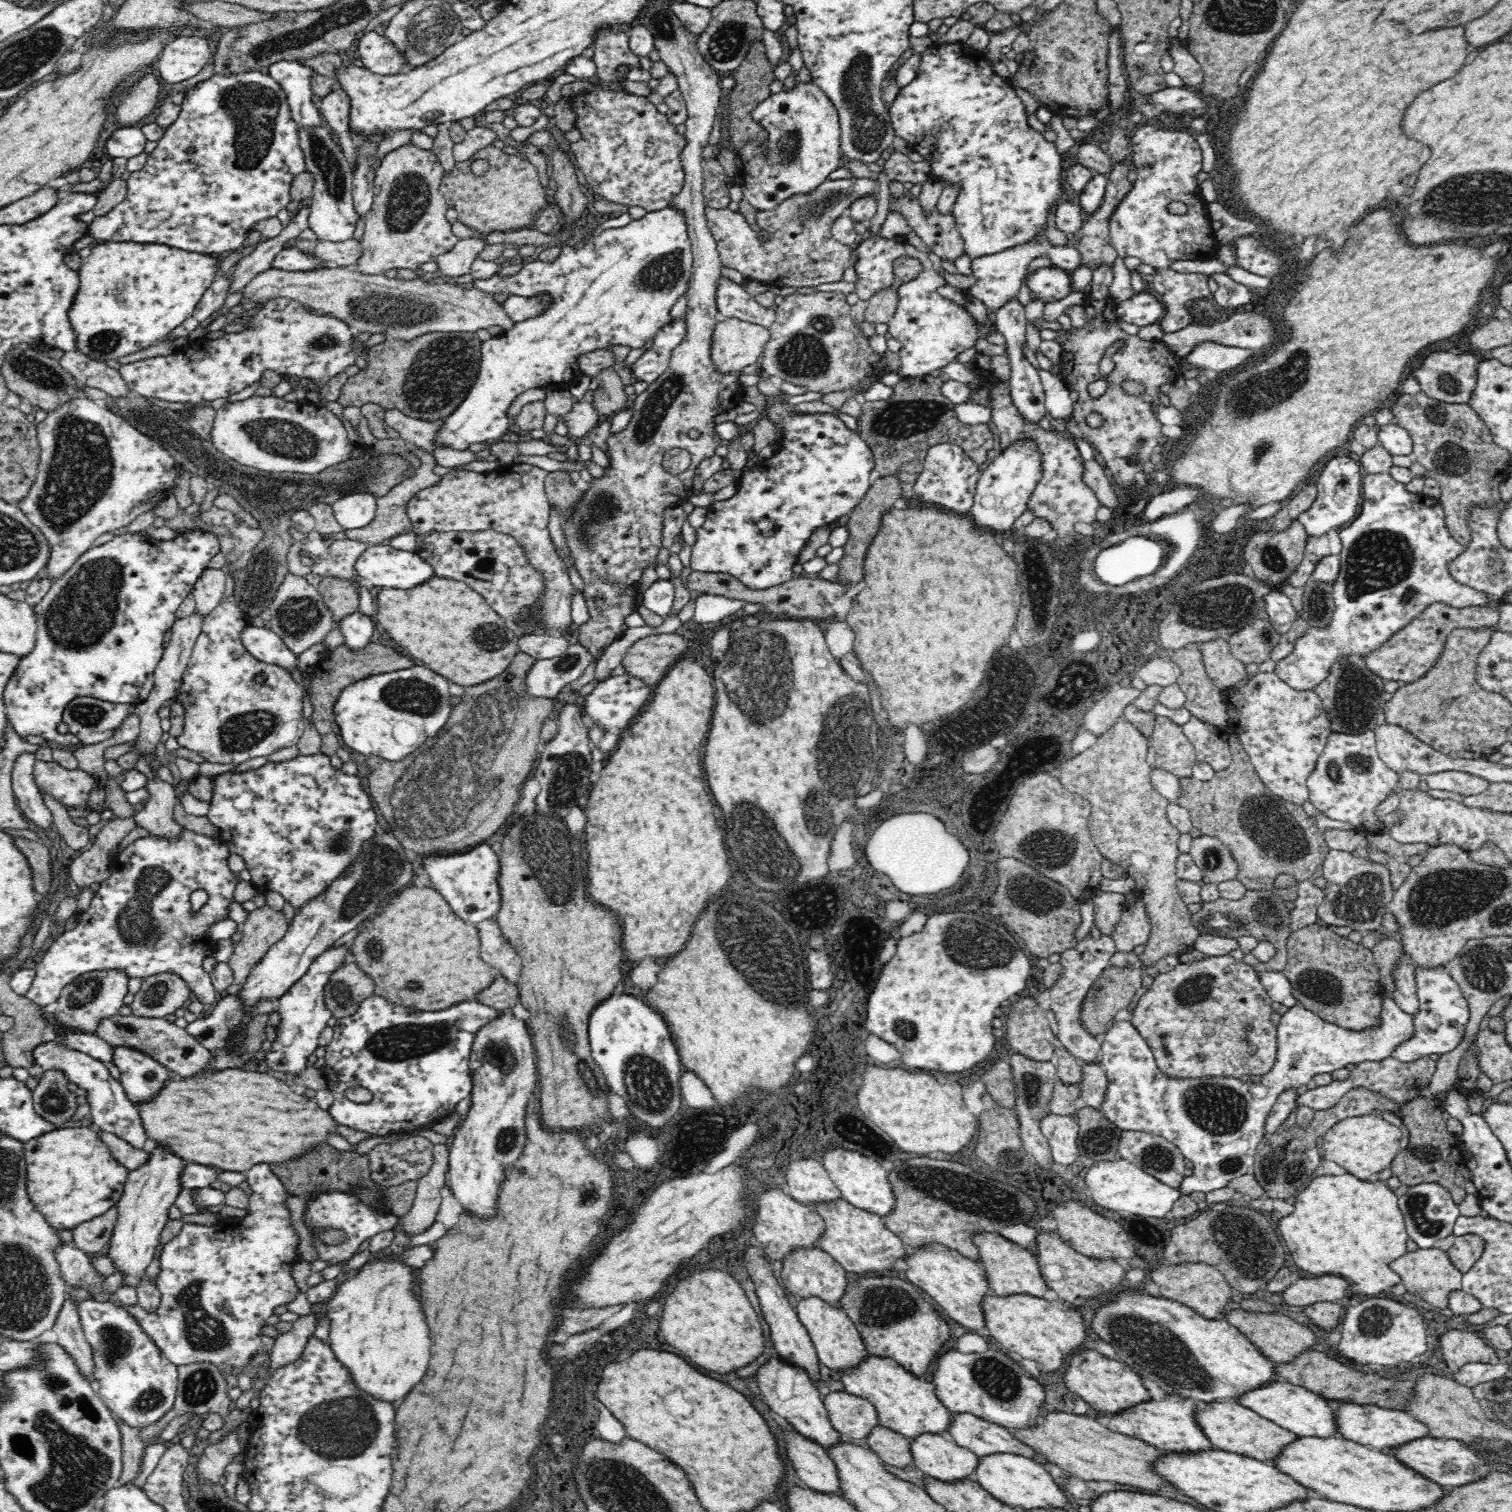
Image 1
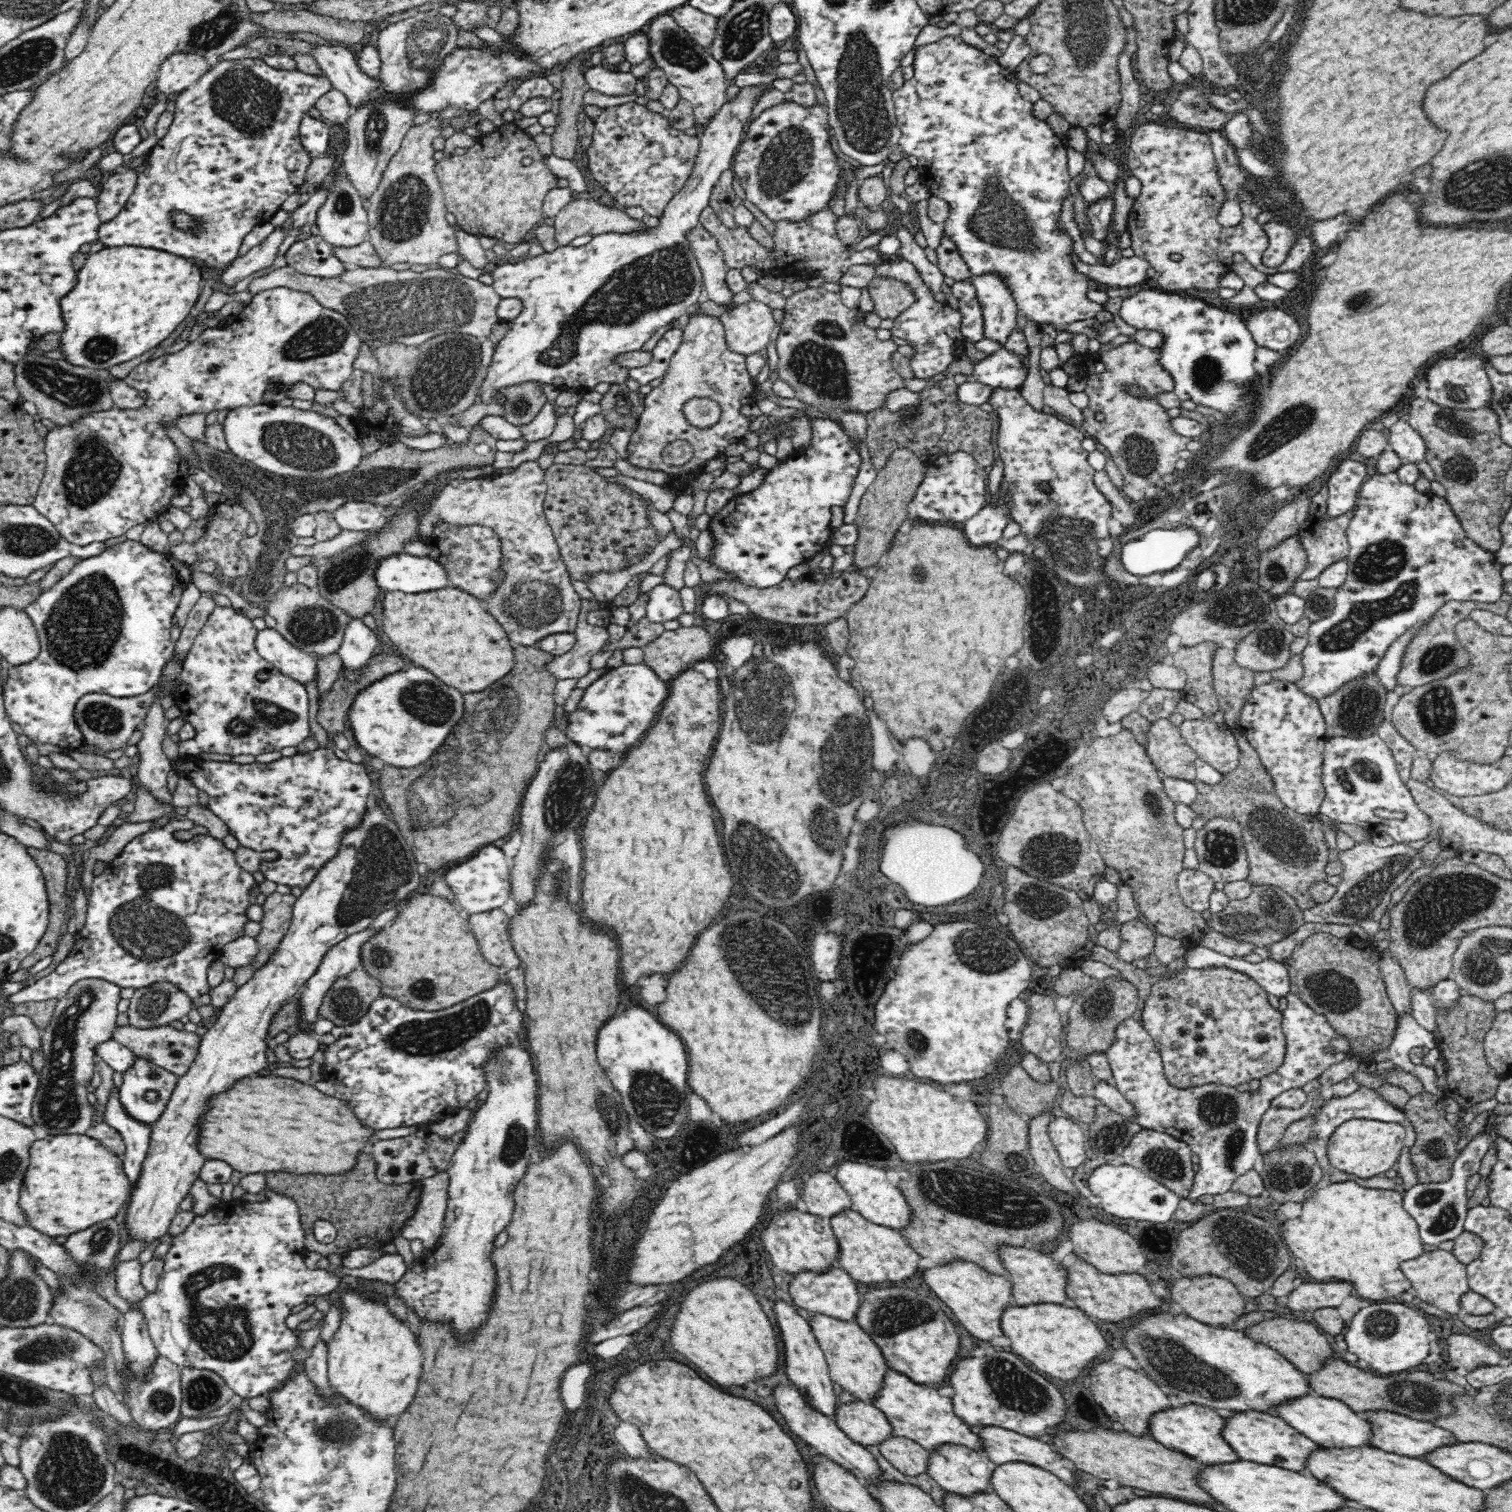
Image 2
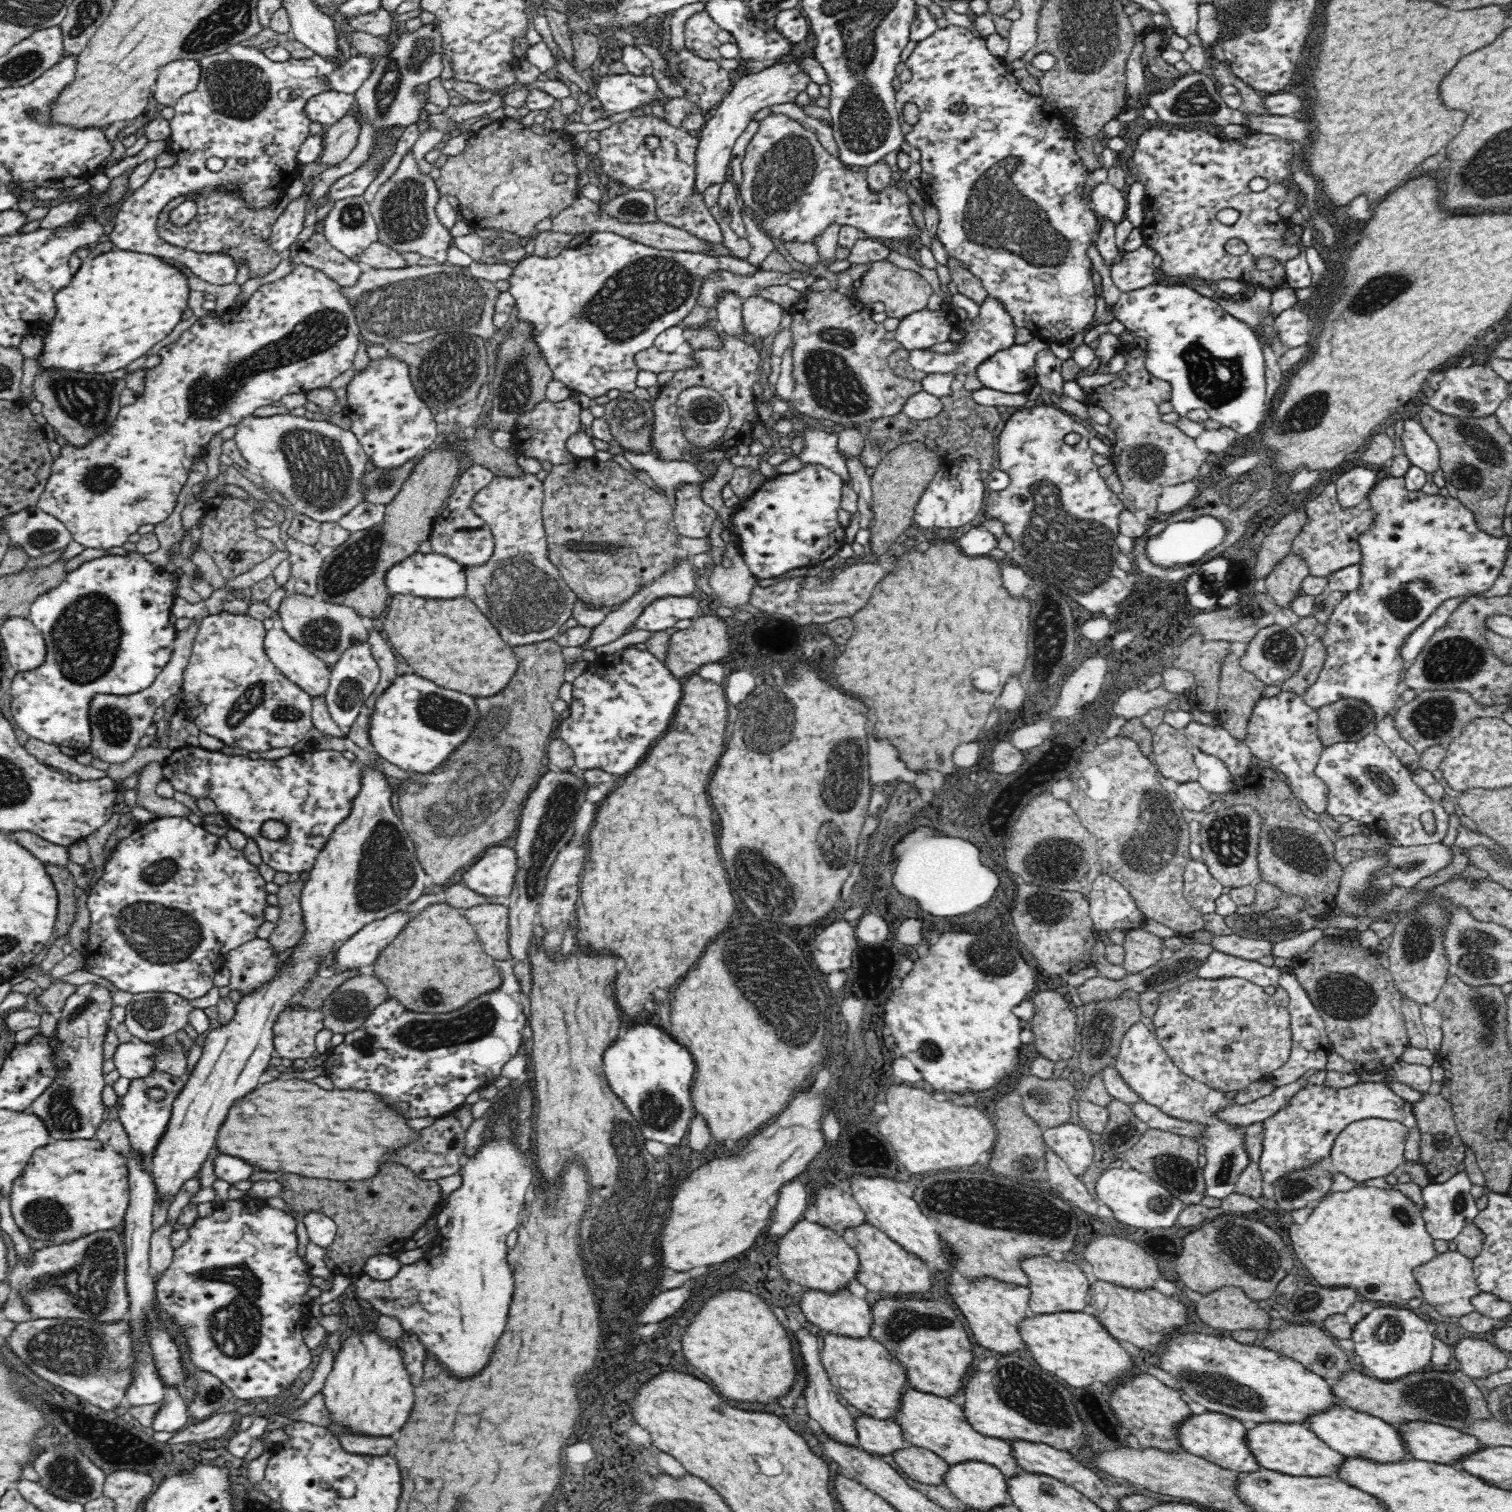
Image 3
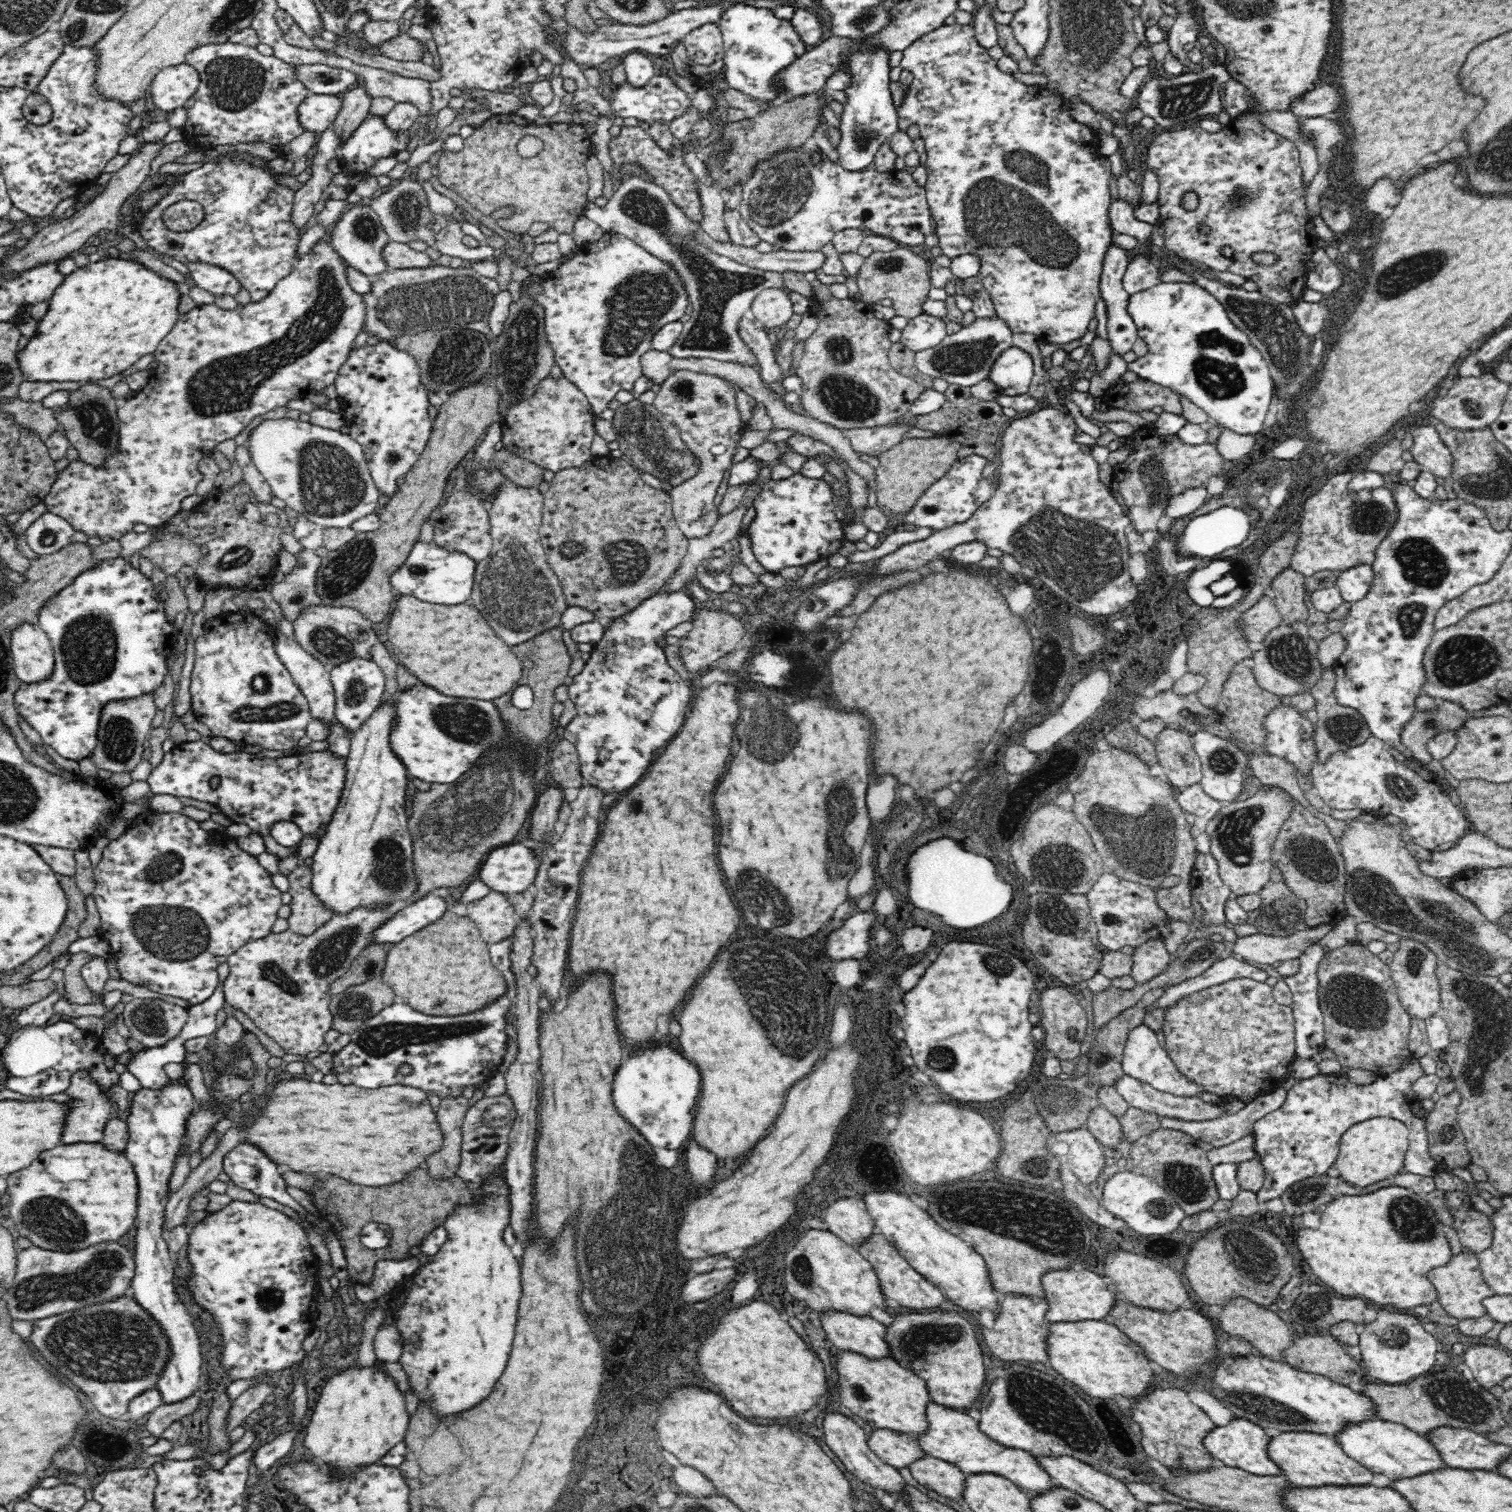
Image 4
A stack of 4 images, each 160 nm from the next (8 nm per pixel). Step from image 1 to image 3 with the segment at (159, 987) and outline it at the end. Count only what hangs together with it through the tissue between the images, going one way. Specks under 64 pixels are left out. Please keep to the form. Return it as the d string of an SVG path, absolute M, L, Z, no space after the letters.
M143 992L134 995L126 1006L125 1024L133 1038L144 1043L159 1043L175 1036L187 1024L188 1014L193 1007L188 1000L172 995L172 992Z

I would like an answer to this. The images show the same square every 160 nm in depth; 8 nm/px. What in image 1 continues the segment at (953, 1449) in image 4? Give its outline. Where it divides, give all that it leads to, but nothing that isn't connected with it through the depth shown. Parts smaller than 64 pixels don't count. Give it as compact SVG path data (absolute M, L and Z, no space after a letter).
M871 1355L854 1371L840 1375L844 1391L871 1402L878 1413L881 1426L900 1433L909 1439L922 1435L947 1435L955 1415L940 1401L935 1386L919 1379L895 1360Z

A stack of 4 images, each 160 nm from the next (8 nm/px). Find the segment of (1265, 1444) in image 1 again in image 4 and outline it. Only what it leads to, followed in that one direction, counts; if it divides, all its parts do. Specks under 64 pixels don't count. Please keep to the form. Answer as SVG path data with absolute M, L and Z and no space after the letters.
M1282 1432L1272 1438L1269 1453L1282 1468L1283 1475L1297 1488L1362 1487L1371 1485L1374 1480L1374 1472L1347 1456L1335 1437L1310 1432Z

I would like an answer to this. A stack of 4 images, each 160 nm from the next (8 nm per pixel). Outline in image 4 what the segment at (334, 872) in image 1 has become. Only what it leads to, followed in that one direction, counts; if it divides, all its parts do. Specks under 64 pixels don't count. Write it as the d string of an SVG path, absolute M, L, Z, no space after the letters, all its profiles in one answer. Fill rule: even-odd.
M184 742L176 745L170 752L163 754L160 764L153 766L152 773L147 778L151 791L154 794L172 794L172 796L185 796L193 798L195 802L210 802L218 807L226 818L234 823L246 823L253 827L253 831L263 837L266 852L286 859L298 852L298 848L282 846L272 837L272 826L276 822L294 822L302 829L303 836L315 834L321 836L325 826L331 819L334 812L345 779L345 759L334 759L327 750L300 754L299 756L287 755L278 758L258 759L252 753L244 750L234 754L222 754L218 752L210 743ZM218 778L218 786L212 788L210 780Z

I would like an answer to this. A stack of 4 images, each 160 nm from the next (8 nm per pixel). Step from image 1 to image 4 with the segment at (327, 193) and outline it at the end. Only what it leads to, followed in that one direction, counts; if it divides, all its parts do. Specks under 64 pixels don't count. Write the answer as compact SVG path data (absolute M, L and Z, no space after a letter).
M368 201L356 203L348 212L342 213L330 234L336 251L354 270L371 279L393 270L388 265L383 253L384 246L391 241L390 237L384 230L380 217L378 217L375 210L372 210Z

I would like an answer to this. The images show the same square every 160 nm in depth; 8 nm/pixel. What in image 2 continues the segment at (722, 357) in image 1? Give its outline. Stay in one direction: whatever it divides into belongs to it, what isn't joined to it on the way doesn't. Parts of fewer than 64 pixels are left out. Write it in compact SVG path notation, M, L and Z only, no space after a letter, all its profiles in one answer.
M750 300L720 316L728 347L746 356L766 348L776 326L772 310L767 304Z

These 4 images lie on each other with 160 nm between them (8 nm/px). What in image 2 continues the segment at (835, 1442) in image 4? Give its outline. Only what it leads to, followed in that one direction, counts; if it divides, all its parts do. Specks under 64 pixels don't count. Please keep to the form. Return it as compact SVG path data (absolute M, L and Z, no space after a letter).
M782 1300L774 1302L773 1311L784 1341L784 1362L789 1380L795 1385L810 1408L835 1420L839 1406L834 1392L834 1382L829 1375L828 1363L819 1347L812 1325L803 1317L800 1317L794 1307Z

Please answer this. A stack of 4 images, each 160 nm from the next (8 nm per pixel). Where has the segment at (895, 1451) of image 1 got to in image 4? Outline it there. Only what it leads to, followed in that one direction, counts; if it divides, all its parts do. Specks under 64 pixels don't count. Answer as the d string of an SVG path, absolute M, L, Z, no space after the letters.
M927 1455L909 1467L920 1485L950 1500L962 1500L967 1488L967 1475L954 1464Z

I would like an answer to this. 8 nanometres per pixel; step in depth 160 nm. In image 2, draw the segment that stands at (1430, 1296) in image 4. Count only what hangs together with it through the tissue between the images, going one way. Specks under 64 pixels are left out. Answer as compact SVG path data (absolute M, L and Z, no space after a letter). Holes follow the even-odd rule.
M1352 1119L1344 1122L1337 1132L1327 1140L1327 1156L1332 1169L1355 1174L1358 1178L1372 1178L1382 1172L1388 1172L1398 1159L1406 1146L1406 1129L1398 1123L1382 1123L1380 1120ZM1355 1181L1331 1183L1325 1188L1315 1189L1306 1202L1304 1210L1296 1220L1283 1222L1283 1239L1287 1247L1300 1258L1306 1272L1318 1282L1350 1282L1362 1299L1380 1302L1386 1298L1400 1297L1408 1292L1412 1283L1402 1274L1400 1264L1425 1254L1419 1226L1404 1208L1402 1192L1391 1189L1362 1187Z

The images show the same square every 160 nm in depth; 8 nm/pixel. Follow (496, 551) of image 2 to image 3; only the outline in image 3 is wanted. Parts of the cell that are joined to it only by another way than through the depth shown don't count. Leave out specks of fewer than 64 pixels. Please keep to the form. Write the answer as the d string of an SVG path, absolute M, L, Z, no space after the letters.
M473 463L459 478L456 490L447 499L448 508L440 510L433 523L429 541L433 552L448 556L456 560L458 564L468 566L482 566L490 560L494 551L492 532L485 521L475 514L472 509L473 501L478 492L488 487L494 480L492 469Z

